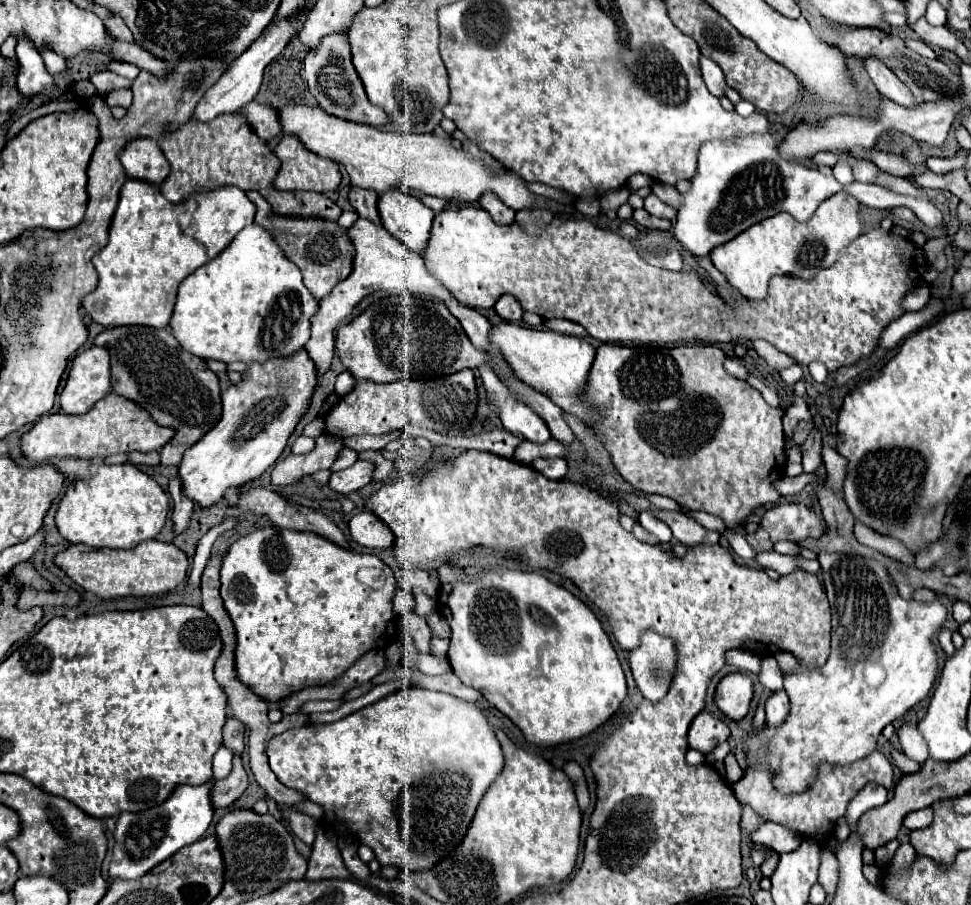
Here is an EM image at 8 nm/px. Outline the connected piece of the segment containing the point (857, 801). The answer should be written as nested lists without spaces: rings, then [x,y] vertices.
[[[865,785],[865,787],[857,793],[857,797],[849,803],[849,807],[847,807],[847,819],[849,819],[851,831],[855,829],[857,819],[859,819],[865,811],[869,811],[869,809],[873,809],[873,807],[877,807],[877,805],[883,805],[885,801],[887,801],[887,789],[883,789],[881,785]]]

